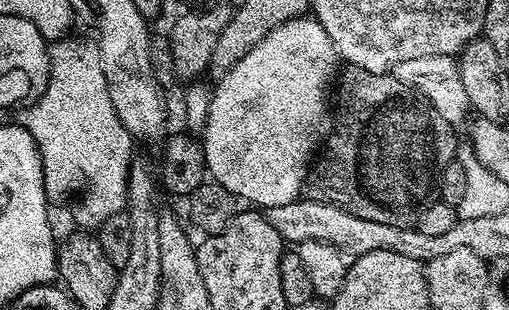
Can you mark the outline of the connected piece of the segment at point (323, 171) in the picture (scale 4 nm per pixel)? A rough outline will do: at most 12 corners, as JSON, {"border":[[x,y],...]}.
{"border":[[350,66],[303,195],[415,225],[453,125],[394,74]]}

